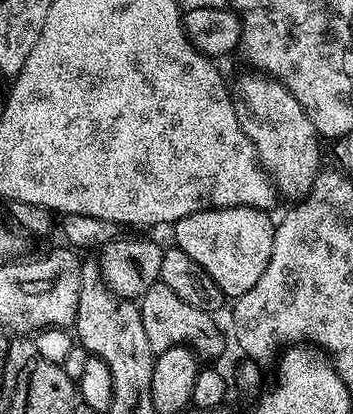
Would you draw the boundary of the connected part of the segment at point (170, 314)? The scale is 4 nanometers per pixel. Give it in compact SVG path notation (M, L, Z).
M158 280L154 286L147 288L147 292L139 300L143 332L147 332L147 344L151 344L154 355L167 352L167 348L187 346L196 352L202 359L217 358L225 350L225 338L217 327L217 322L212 313L207 310L194 308L187 304L187 300L179 300L167 284Z

